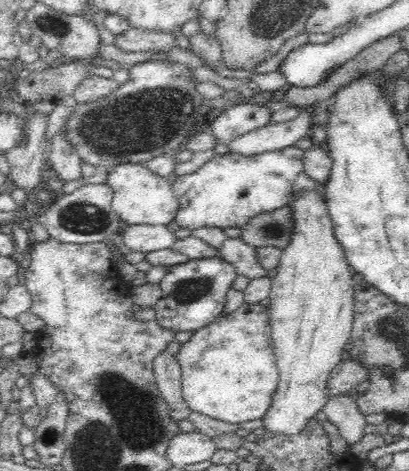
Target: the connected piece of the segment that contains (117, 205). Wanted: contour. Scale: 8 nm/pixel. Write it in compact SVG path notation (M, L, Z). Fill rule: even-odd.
M124 162L110 169L108 184L113 190L112 211L118 216L123 226L161 225L167 227L174 222L180 209L173 192L173 184L168 180L152 175L145 164Z

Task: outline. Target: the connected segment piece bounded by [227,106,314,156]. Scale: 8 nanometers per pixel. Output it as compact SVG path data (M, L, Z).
M313 107L300 108L294 120L268 123L231 140L228 150L238 156L254 156L263 152L274 152L294 146L304 136L309 136L312 124Z

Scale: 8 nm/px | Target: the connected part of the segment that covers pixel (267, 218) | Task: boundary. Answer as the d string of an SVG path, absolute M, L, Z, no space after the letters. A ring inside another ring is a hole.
M289 206L260 214L241 227L243 242L254 247L272 246L284 251L293 234L293 211Z

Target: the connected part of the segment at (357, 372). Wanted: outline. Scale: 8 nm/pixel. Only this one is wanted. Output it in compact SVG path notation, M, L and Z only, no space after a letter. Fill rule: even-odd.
M350 358L340 362L332 369L328 380L328 396L355 394L362 382L368 380L368 369Z

